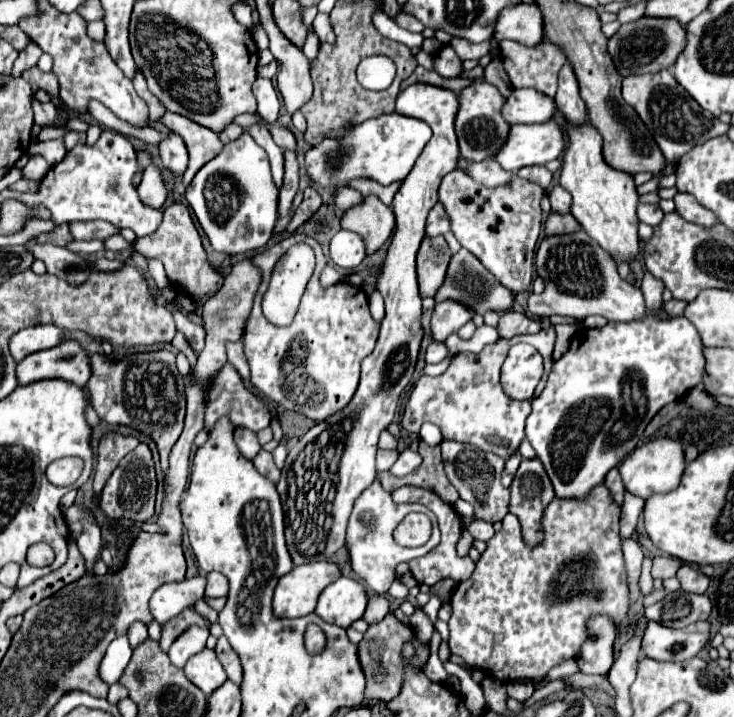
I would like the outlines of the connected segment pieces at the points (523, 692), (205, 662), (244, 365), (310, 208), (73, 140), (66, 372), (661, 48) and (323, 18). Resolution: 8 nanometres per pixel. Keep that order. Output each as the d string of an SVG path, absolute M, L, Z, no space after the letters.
M530 681L512 683L512 687L508 687L508 697L518 699L518 701L526 701L528 697L532 697L532 683Z
M204 649L202 653L188 659L184 673L206 695L214 693L214 689L218 689L218 685L222 685L228 679L216 653L210 649Z
M226 343L226 351L228 351L228 361L238 369L242 379L248 381L250 369L248 369L248 361L246 361L244 351L242 351L242 343Z
M308 187L308 189L304 191L304 199L302 199L300 207L294 211L292 221L288 223L286 231L288 231L288 233L294 233L302 223L306 223L306 221L308 221L308 219L318 211L318 207L320 207L320 205L322 205L320 195L318 195L312 187Z
M68 131L64 135L64 145L66 145L66 151L74 149L76 145L84 145L86 141L86 133L78 133L78 131Z
M74 339L62 341L60 345L38 351L18 363L18 383L26 385L30 381L62 377L76 385L86 385L92 377L90 355Z
M640 17L634 23L622 25L608 39L608 53L622 77L634 73L658 73L670 69L678 59L678 53L686 49L686 29L674 19L666 17Z
M316 15L316 19L314 19L314 31L316 31L316 35L318 35L322 41L334 43L334 31L332 31L332 27L330 27L328 15Z

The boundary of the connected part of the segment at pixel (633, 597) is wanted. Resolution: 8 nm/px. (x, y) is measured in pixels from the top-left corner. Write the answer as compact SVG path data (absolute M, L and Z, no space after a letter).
M622 539L622 553L628 569L628 587L630 587L630 601L636 603L640 599L640 589L638 589L638 577L640 577L640 567L644 559L644 549L632 539Z

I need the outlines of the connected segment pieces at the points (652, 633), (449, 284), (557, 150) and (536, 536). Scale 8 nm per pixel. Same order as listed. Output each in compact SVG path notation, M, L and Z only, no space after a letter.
M648 621L642 637L642 651L656 661L686 661L698 655L708 637L708 621L698 621L686 629L668 629Z
M460 249L460 251L452 257L450 267L448 267L448 273L446 273L446 281L444 281L444 285L438 289L438 293L436 293L434 299L436 299L436 303L440 303L440 301L444 301L444 299L460 301L460 303L464 303L466 307L470 307L470 309L474 309L476 313L480 313L480 315L484 315L488 309L500 313L500 311L508 311L508 309L512 307L512 295L510 295L510 291L504 289L504 287L488 273L488 269L486 269L470 251L466 251L466 249Z
M556 121L540 125L512 125L506 145L496 155L506 171L528 165L546 165L564 151L564 129Z
M524 459L514 475L510 491L510 513L518 517L526 545L540 545L544 537L542 513L546 505L550 505L550 501L556 497L542 461Z

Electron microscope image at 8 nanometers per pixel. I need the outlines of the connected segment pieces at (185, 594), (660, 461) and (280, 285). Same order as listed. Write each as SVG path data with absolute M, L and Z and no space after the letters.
M202 575L158 587L150 599L152 617L160 625L164 625L166 621L182 613L186 607L194 607L194 603L204 597L204 587L206 587L206 579Z
M658 437L642 447L638 447L632 455L628 455L622 465L618 467L622 481L630 493L636 493L644 499L648 499L652 493L668 493L680 485L682 473L686 469L686 459L684 459L684 447L678 439L670 437Z
M296 243L292 245L274 265L274 271L272 271L272 277L270 277L270 283L268 283L268 291L264 293L262 297L262 313L264 317L278 325L278 327L286 327L290 325L290 321L294 319L294 313L298 309L298 303L300 303L300 297L306 289L306 283L310 281L312 277L312 271L314 271L314 251L310 245L306 243Z

